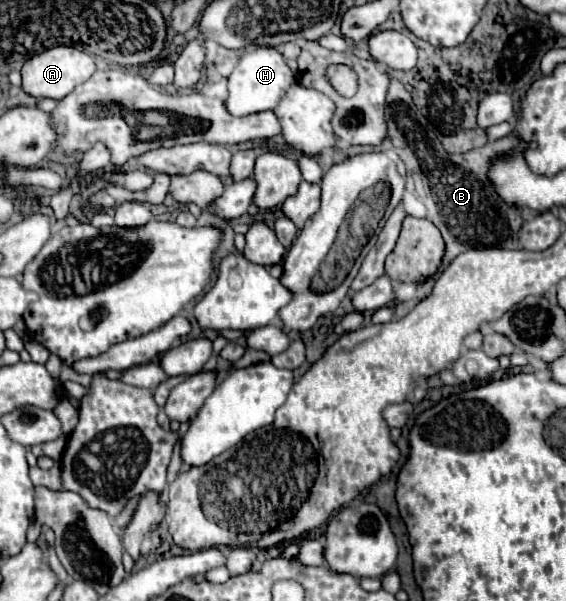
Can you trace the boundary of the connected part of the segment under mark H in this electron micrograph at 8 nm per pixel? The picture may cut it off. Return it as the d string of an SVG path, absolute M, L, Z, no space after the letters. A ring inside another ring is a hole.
M277 49L247 51L229 77L229 99L225 103L227 111L231 115L251 115L251 113L275 109L293 81L295 81L295 73L287 67L281 51Z

